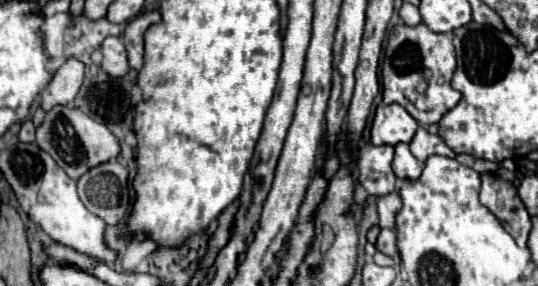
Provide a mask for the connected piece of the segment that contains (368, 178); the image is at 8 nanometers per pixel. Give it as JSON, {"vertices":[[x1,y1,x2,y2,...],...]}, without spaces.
{"vertices":[[365,144,359,150,359,184,365,188,365,192,373,196,385,196,397,188,397,178,391,170,395,150,393,146,375,146]]}

